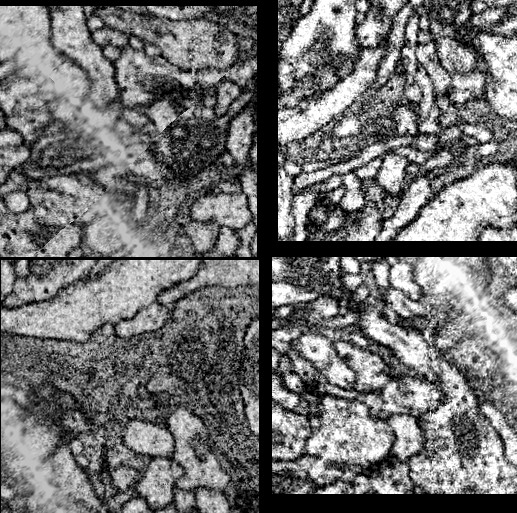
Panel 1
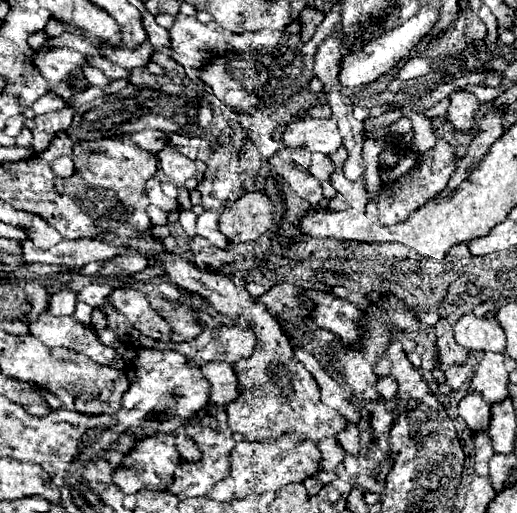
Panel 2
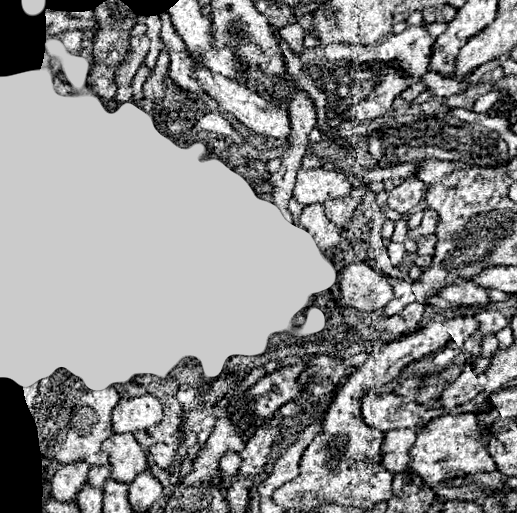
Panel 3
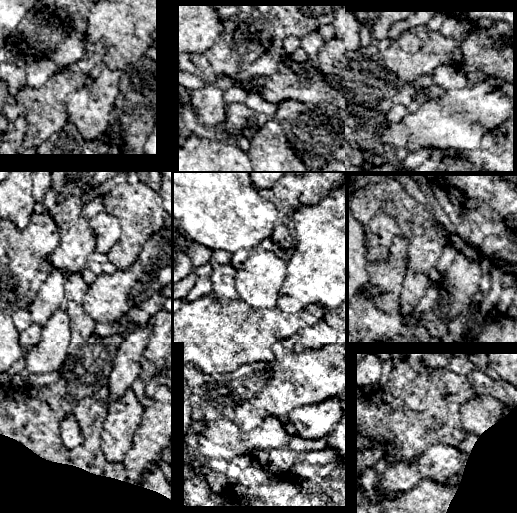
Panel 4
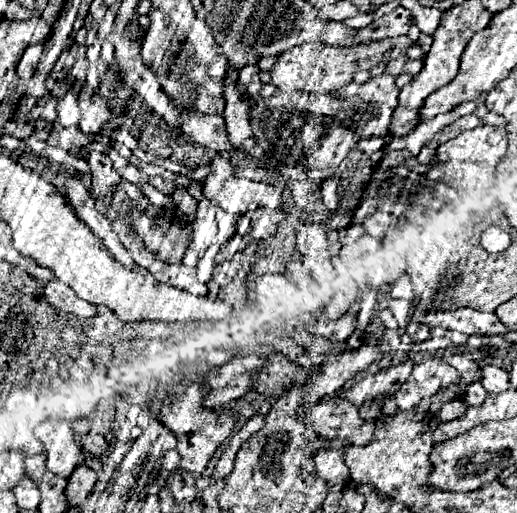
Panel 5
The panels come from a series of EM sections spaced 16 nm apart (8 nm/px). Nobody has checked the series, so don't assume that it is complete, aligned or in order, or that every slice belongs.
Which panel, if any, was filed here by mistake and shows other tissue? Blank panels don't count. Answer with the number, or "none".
4

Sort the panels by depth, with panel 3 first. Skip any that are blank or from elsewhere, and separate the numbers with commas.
3, 2, 1, 5

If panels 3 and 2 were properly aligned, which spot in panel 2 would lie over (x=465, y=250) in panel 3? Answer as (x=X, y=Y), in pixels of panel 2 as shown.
(x=119, y=222)

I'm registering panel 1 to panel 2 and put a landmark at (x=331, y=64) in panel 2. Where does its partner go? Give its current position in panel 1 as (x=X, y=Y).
(x=244, y=139)

